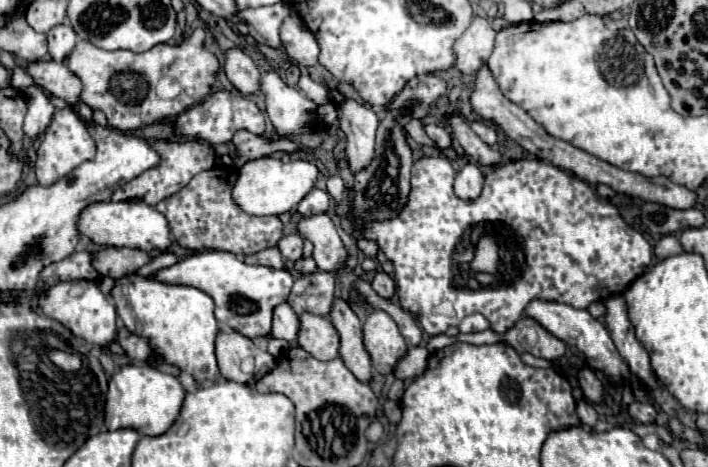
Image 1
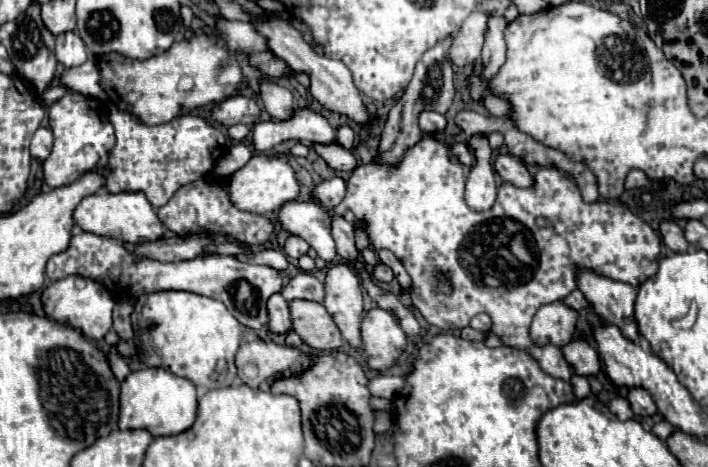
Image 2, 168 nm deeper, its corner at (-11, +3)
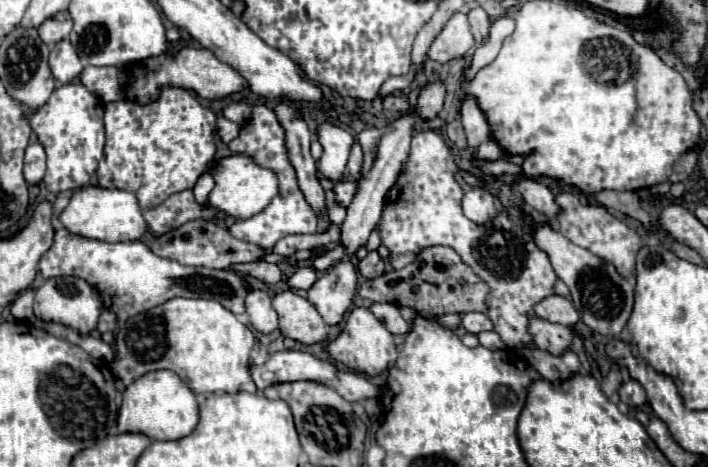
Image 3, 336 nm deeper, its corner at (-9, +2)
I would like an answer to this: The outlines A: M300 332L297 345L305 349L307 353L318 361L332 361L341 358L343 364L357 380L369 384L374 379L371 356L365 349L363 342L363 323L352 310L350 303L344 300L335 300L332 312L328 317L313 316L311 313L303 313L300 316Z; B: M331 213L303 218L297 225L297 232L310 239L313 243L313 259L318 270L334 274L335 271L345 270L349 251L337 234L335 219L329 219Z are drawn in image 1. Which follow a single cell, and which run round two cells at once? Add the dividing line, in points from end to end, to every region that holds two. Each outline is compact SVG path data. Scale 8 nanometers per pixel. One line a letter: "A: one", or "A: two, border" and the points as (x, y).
A: two, border (328, 316), (340, 339), (339, 357)
B: one

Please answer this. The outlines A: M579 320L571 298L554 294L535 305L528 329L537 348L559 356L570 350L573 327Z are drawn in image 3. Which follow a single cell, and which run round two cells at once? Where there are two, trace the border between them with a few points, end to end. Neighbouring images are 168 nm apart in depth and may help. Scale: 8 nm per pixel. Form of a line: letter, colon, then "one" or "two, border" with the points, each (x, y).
A: two, border (532, 314), (552, 322), (572, 328)

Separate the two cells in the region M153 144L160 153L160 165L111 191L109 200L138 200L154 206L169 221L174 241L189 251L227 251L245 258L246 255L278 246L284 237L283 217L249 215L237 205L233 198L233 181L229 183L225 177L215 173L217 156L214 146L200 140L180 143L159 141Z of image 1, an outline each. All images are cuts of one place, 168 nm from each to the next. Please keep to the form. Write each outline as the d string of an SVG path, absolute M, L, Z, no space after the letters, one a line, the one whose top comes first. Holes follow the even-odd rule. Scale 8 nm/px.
M186 140L185 142L154 142L156 151L160 153L161 162L158 167L148 169L125 185L120 185L111 191L109 200L123 202L130 200L144 201L147 205L158 205L167 197L172 197L192 181L193 177L201 171L217 167L217 156L214 146L200 140Z
M211 168L197 173L181 191L154 205L169 221L174 241L189 251L227 251L242 258L278 246L284 237L283 217L245 213L233 198L233 181L229 183L225 177L219 177L216 171Z

